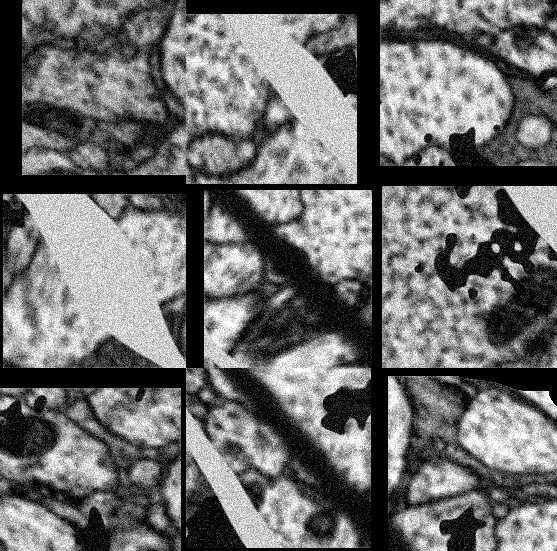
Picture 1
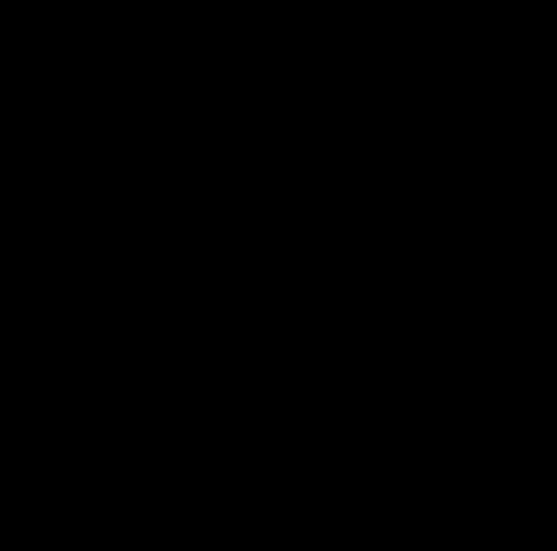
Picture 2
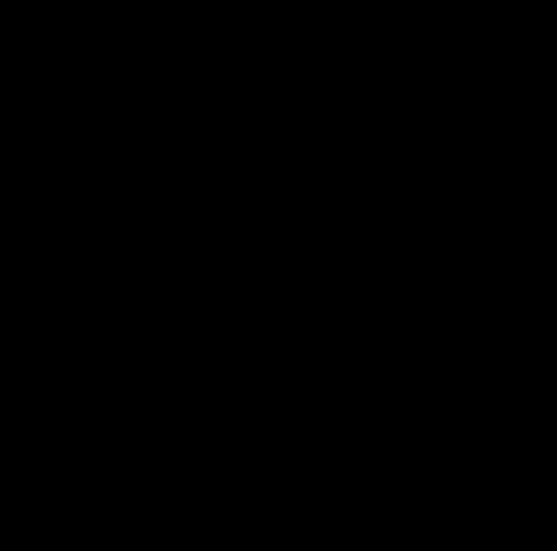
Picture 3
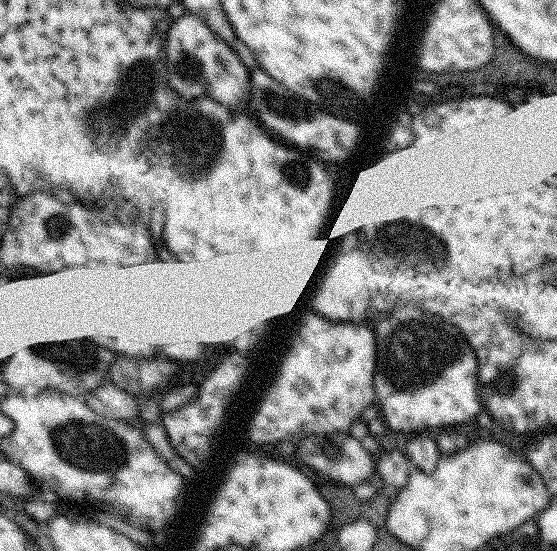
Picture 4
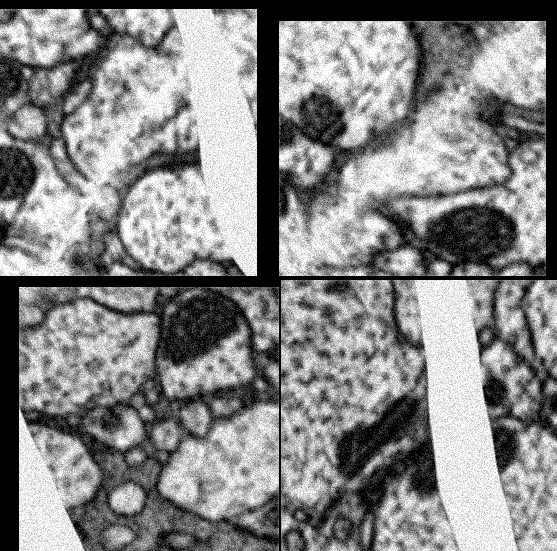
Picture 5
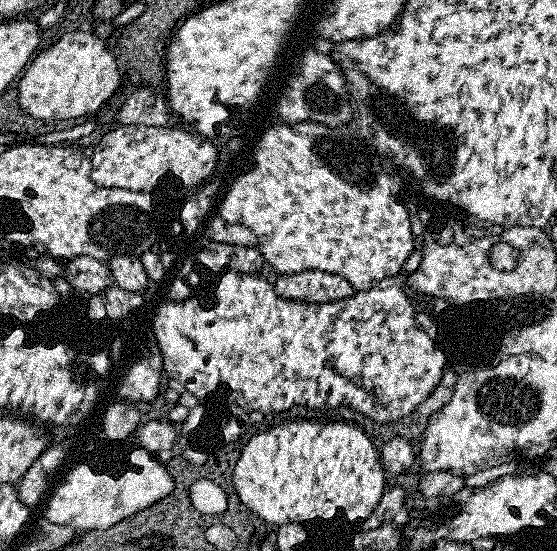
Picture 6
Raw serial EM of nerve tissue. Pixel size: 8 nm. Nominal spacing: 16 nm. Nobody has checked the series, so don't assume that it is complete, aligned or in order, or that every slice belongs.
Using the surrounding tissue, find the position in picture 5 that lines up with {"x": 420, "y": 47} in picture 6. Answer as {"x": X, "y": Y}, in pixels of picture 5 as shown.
{"x": 381, "y": 360}

